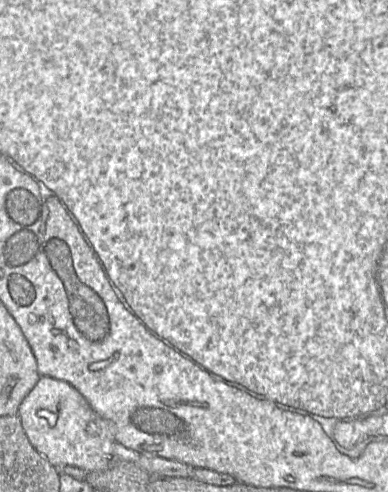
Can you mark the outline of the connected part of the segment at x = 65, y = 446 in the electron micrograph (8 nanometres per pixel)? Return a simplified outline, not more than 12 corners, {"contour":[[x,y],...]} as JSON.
{"contour":[[41,376],[17,415],[54,467],[116,459],[114,425],[66,381]]}

